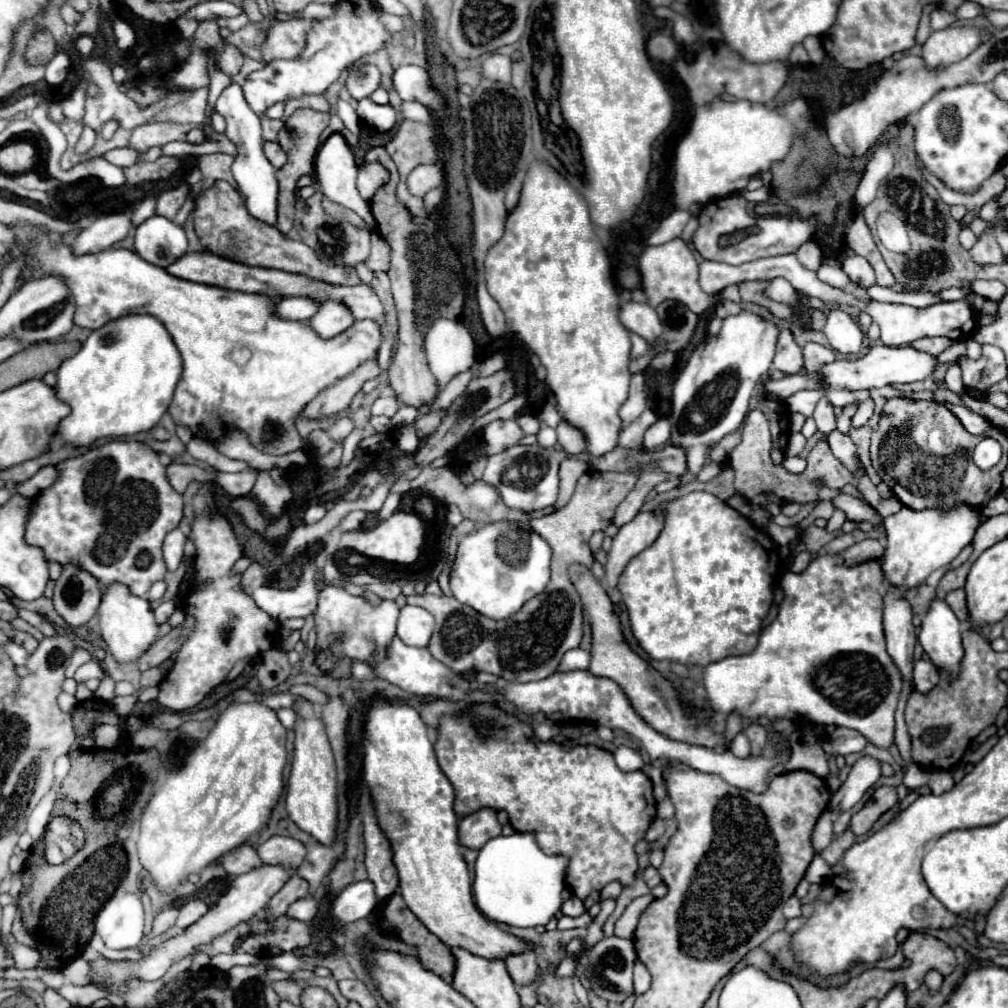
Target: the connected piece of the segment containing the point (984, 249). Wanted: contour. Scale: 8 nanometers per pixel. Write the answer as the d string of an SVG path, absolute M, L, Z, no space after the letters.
M986 230L978 238L976 246L970 250L970 256L978 264L1002 264L1004 262L1004 254L1002 254L1002 250L1000 250L1000 246L998 246L992 230Z

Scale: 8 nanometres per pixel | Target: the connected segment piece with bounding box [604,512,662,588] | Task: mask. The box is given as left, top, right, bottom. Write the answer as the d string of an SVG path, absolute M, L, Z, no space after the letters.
M638 512L632 522L624 524L612 538L612 548L608 552L604 568L606 570L604 584L614 588L626 564L642 550L646 550L658 538L660 530L662 530L662 518L656 516L654 512Z

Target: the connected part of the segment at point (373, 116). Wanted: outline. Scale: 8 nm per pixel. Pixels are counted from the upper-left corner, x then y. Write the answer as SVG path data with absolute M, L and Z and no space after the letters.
M370 98L360 100L356 112L364 122L378 128L380 132L388 132L398 122L398 114L390 104L380 106L380 104L374 104Z

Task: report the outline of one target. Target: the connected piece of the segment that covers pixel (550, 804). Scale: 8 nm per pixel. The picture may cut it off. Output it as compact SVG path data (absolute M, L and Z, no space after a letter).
M478 702L460 714L444 714L438 724L438 738L434 744L438 764L456 790L454 812L458 818L474 814L482 808L506 810L516 832L534 834L538 846L546 854L566 854L566 884L580 900L592 890L602 890L608 882L620 880L628 886L638 870L638 856L634 846L644 838L648 826L656 818L656 800L652 796L652 782L642 772L622 772L610 750L594 744L564 748L558 742L540 742L528 722L506 714L490 702Z

